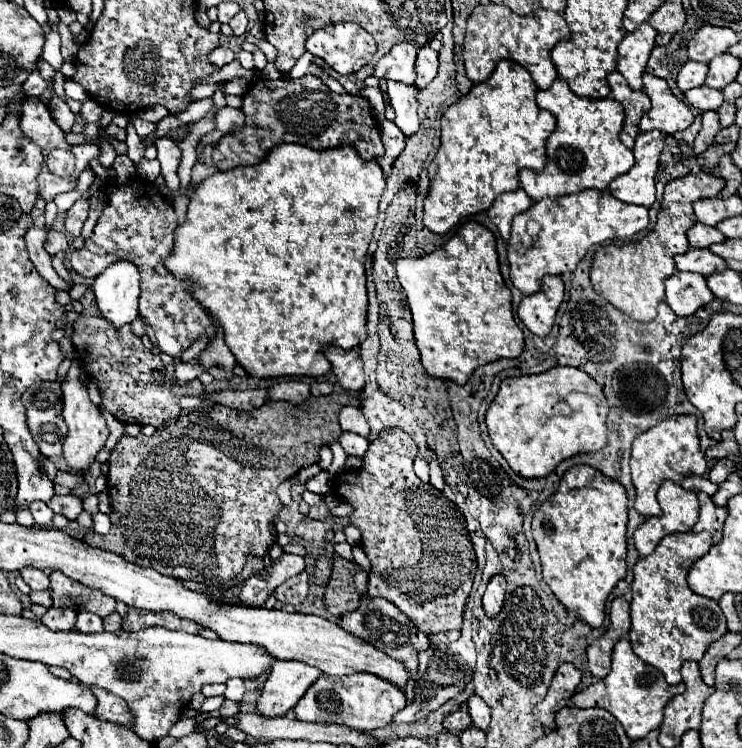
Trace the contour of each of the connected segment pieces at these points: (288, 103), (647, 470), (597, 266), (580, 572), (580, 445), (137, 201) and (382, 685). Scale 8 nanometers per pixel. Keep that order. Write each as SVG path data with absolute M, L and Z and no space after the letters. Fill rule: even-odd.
M304 75L292 81L256 79L250 85L244 101L246 103L242 105L242 111L246 115L246 129L242 133L224 135L212 153L212 159L220 171L228 171L238 165L256 165L272 147L282 143L296 143L318 151L350 145L356 147L364 161L378 161L384 155L380 127L370 115L370 103L348 93L332 93L314 75ZM362 117L368 117L368 123L352 125Z
M676 415L676 417L664 419L662 423L654 425L652 429L644 431L642 435L638 435L632 445L630 469L632 469L632 481L636 487L636 503L634 503L636 511L644 517L658 515L660 505L656 501L656 491L666 479L680 483L688 475L706 475L708 473L708 461L706 461L704 453L700 451L700 443L698 443L696 417L694 415Z
M696 173L670 181L664 187L662 209L654 229L642 239L626 245L604 245L594 253L590 267L590 281L594 291L598 291L616 309L638 321L652 321L656 317L656 307L664 299L664 279L668 279L676 265L674 255L678 251L688 251L686 231L696 223L692 203L704 197L716 197L724 189L724 179L712 173Z
M576 465L568 469L558 485L558 491L544 501L532 519L532 533L542 561L542 577L550 585L556 599L570 611L578 613L590 627L600 627L604 621L606 599L620 579L626 577L626 523L628 499L626 489L602 475L590 465Z
M554 367L540 375L520 375L504 379L500 383L498 395L494 397L486 413L486 425L492 445L508 461L510 469L516 475L534 479L534 477L546 477L564 459L572 455L594 453L606 447L606 415L608 415L606 397L600 385L590 375L574 367Z
M132 177L126 183L120 183L116 179L110 179L112 183L104 185L104 199L106 199L106 207L102 209L102 215L98 217L98 223L94 227L94 235L90 237L90 241L84 243L82 249L72 251L70 253L70 269L76 271L82 277L98 277L106 267L110 267L116 261L134 261L134 265L140 271L140 307L138 313L140 317L146 321L146 335L150 337L150 341L164 353L172 355L172 357L180 357L184 349L188 349L194 341L198 341L198 337L206 337L208 341L212 341L216 337L216 327L212 323L212 319L208 317L208 313L202 307L196 307L196 301L192 299L190 293L184 291L184 281L178 281L160 261L164 257L170 255L172 249L172 241L174 241L174 229L178 227L178 217L174 213L172 203L168 201L168 197L164 197L158 187L150 181L144 181L140 177ZM132 241L140 241L140 245L132 251Z
M358 673L354 677L332 677L320 675L314 685L306 691L302 701L294 707L294 715L300 721L322 723L322 725L346 725L358 731L372 731L392 723L394 715L406 707L406 697L400 689L394 689L388 681L380 677L370 677L370 673Z

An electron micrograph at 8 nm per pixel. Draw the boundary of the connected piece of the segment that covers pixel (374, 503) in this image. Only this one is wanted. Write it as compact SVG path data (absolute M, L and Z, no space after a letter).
M388 429L378 441L370 443L370 451L362 461L362 469L346 471L334 477L334 491L338 497L354 505L354 513L348 517L348 521L362 529L362 549L372 561L368 595L394 603L422 633L430 635L462 629L462 613L476 573L476 553L464 515L458 511L458 507L438 489L422 483L416 477L412 469L416 455L418 447L414 441L410 441L408 433L402 433L400 429Z

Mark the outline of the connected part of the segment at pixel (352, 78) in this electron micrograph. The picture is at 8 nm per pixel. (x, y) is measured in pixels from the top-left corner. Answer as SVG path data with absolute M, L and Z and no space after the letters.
M314 58L314 62L321 65L327 74L338 79L338 81L346 87L346 91L350 91L350 93L354 93L354 95L356 95L360 89L364 89L364 79L366 79L368 75L372 75L372 67L370 67L370 65L366 65L366 67L364 67L362 71L358 71L358 73L352 73L352 75L342 77L342 75L339 75L336 71L324 63L322 59Z

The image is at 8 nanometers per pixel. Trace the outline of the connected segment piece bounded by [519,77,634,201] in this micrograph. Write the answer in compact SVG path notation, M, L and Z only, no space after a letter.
M558 77L550 89L536 93L536 103L538 107L550 111L558 123L556 131L548 139L548 161L544 169L540 172L531 169L519 171L520 185L532 197L532 201L540 201L542 197L560 197L584 189L604 191L612 179L632 169L634 155L620 141L624 109L616 99L578 97L570 91L568 83Z

